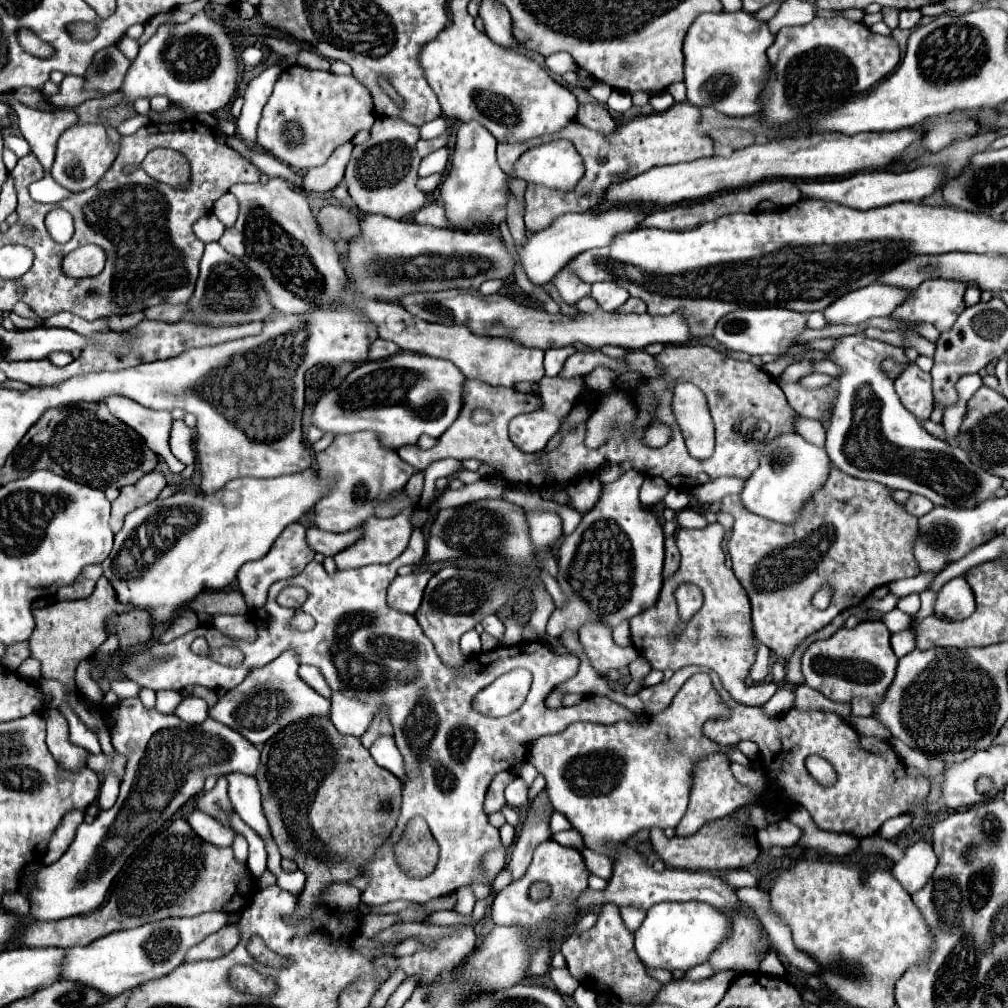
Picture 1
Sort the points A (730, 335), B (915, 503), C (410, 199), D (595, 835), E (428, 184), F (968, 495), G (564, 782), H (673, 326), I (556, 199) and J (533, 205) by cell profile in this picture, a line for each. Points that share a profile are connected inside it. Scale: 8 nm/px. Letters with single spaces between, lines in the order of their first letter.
A
B
C
D G
E
F
H
I J

